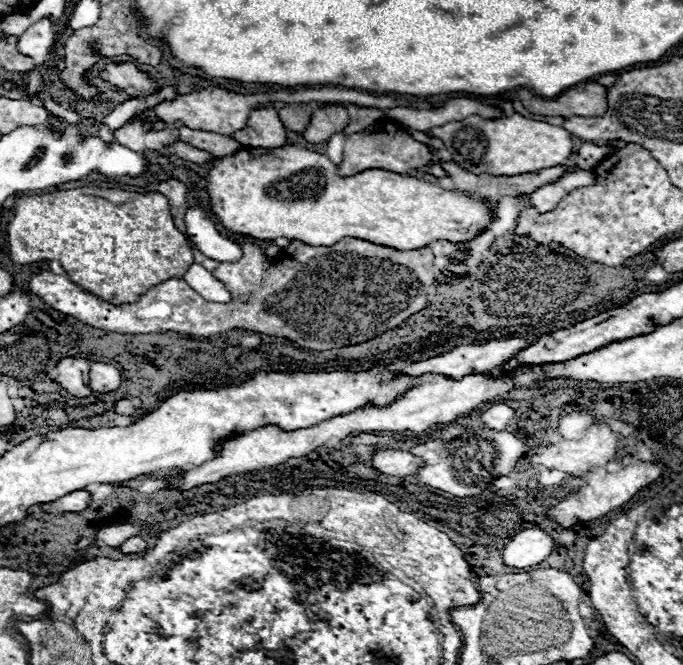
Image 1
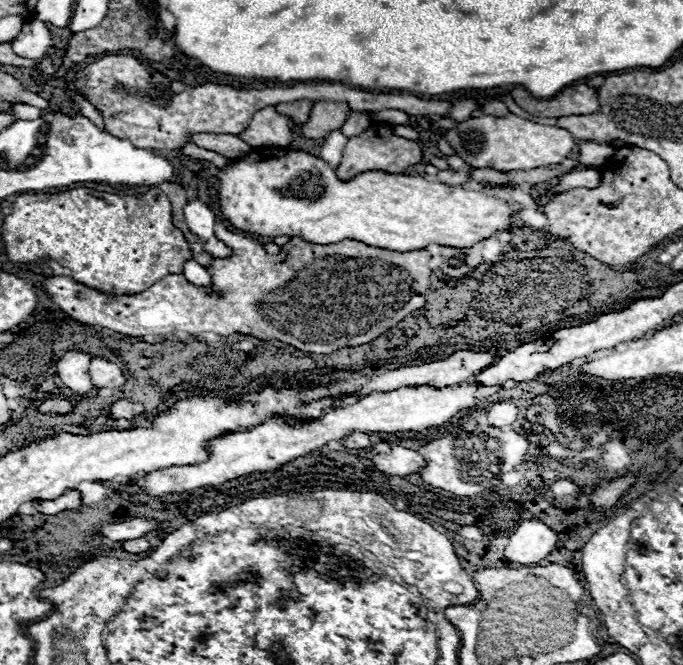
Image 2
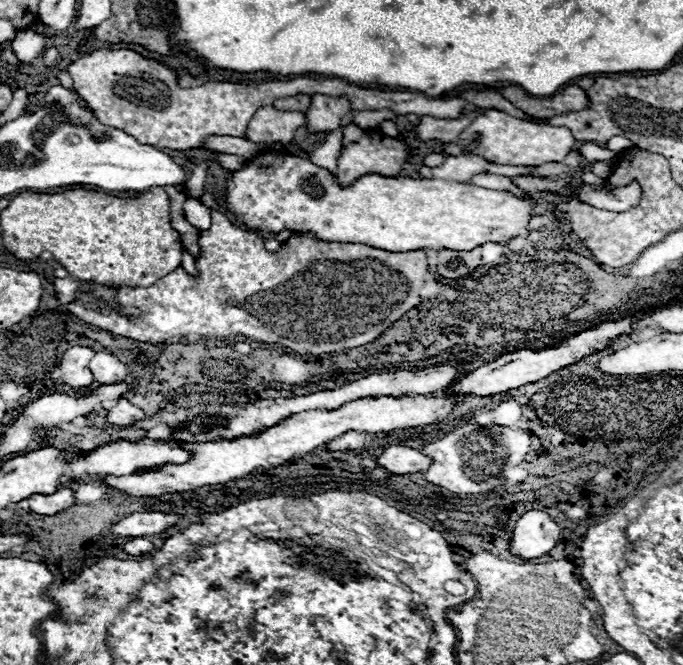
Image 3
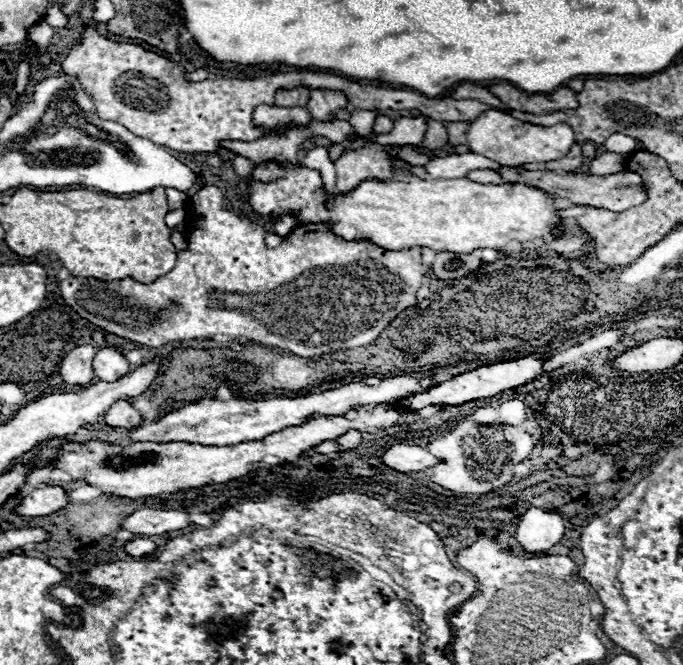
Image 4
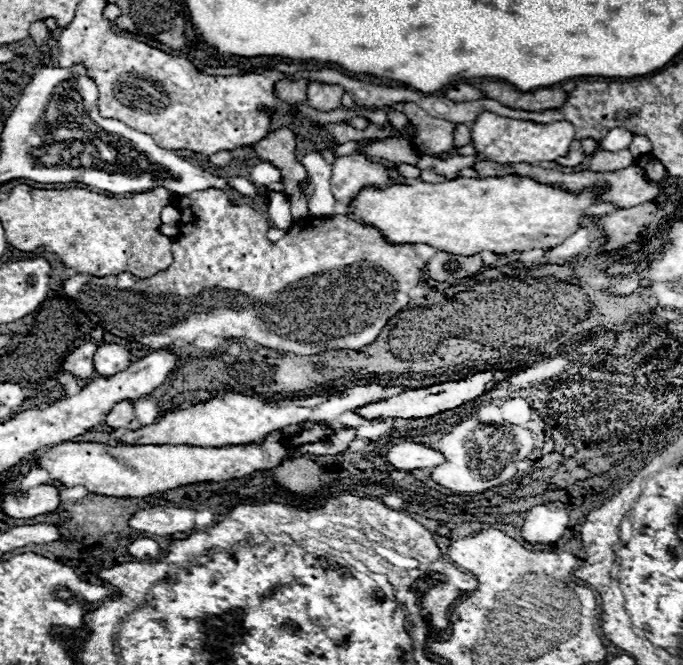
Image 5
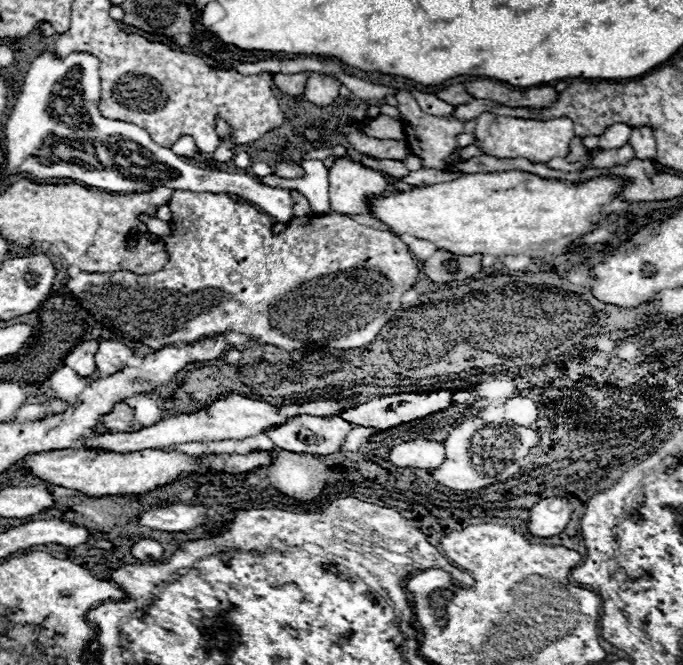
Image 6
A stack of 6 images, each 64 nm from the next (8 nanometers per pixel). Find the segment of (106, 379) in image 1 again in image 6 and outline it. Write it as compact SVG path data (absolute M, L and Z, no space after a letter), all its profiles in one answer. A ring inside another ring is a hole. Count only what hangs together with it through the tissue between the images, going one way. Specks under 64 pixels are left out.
M102 340L100 342L100 348L94 356L96 360L96 368L104 374L114 374L122 368L128 366L128 360L134 356L134 352L122 344L122 342L116 342L116 340Z

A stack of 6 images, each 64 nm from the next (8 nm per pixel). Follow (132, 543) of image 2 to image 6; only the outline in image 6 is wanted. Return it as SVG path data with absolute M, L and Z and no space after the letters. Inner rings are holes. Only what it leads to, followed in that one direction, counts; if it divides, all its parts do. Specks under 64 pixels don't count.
M146 538L146 540L140 540L140 542L136 542L136 544L132 546L132 554L134 554L134 558L138 558L138 560L152 562L152 560L160 560L160 558L164 556L164 548L162 548L160 542Z

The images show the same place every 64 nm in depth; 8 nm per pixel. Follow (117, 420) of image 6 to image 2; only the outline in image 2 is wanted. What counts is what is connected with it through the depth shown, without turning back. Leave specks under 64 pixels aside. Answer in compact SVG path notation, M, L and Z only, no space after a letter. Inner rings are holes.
M118 400L110 408L110 418L114 418L114 420L118 420L118 418L130 420L140 414L144 414L144 406L138 402L130 402L130 400Z

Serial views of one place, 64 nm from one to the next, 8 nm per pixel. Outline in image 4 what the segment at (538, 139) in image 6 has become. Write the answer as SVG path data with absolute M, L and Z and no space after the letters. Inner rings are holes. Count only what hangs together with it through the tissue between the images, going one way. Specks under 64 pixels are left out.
M486 110L470 124L466 134L466 144L470 146L472 152L482 154L502 166L520 166L520 164L550 162L564 158L570 146L574 144L574 130L568 124L536 126L536 124L520 122L498 110Z

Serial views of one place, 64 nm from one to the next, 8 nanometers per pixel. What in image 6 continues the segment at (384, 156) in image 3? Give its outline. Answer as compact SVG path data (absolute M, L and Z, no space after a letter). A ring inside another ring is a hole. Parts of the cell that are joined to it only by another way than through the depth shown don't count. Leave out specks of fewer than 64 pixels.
M348 158L334 162L328 178L330 210L336 214L368 214L370 198L386 190L386 176L382 172L364 168Z

